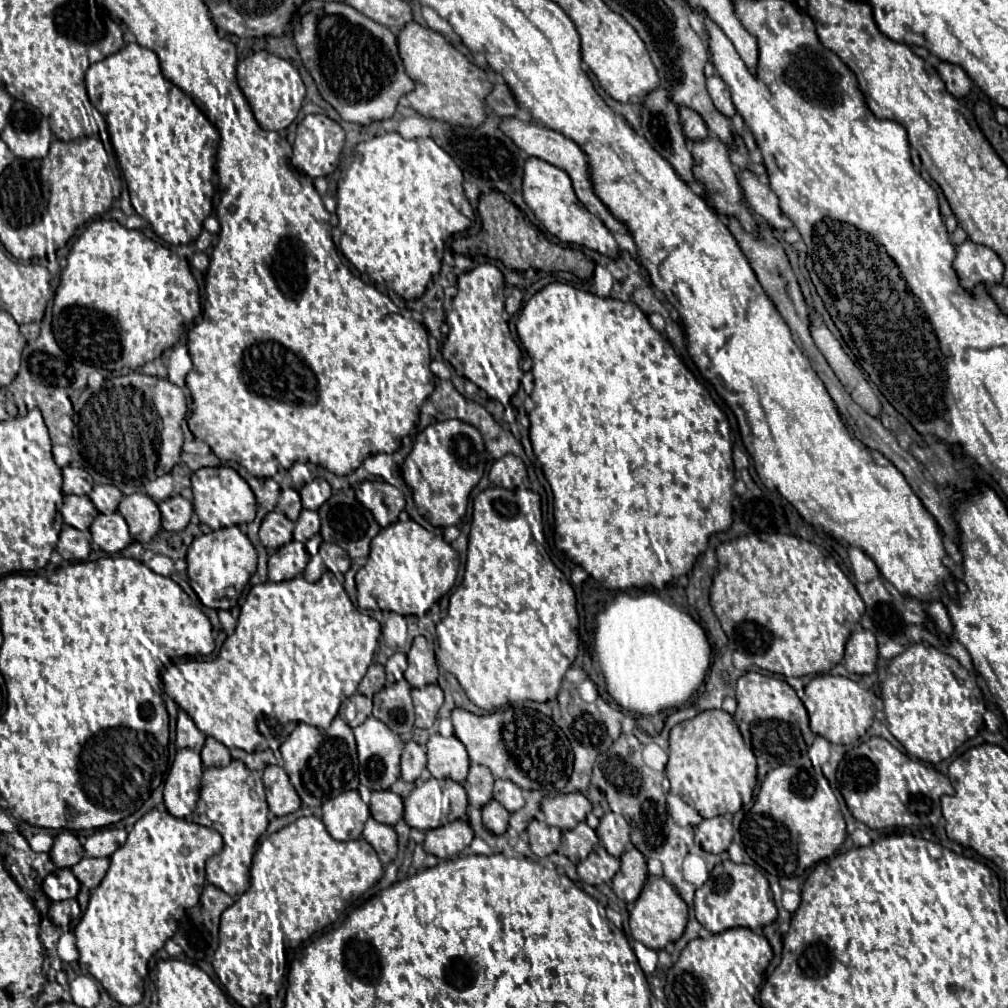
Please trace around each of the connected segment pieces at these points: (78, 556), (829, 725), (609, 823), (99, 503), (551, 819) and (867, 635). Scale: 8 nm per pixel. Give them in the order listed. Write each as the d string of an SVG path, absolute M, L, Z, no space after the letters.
M63 526L57 542L57 552L67 562L81 562L87 560L91 552L91 534L75 530L71 526Z
M821 674L815 676L807 686L805 686L805 708L811 718L811 730L831 744L855 744L859 742L867 728L873 724L875 718L875 694L863 688L861 684L845 678L845 676L831 676L831 674Z
M607 812L601 818L601 824L597 826L597 836L601 846L615 858L619 858L625 852L625 846L629 844L629 824L623 816Z
M97 484L97 486L93 486L93 492L89 494L89 498L101 514L113 514L113 512L117 512L117 506L123 500L123 494L117 486Z
M561 794L555 798L545 798L541 810L547 824L557 826L561 832L573 830L591 812L591 802L583 794Z
M855 630L849 636L845 646L845 668L853 674L871 674L875 672L877 662L877 640L869 630Z

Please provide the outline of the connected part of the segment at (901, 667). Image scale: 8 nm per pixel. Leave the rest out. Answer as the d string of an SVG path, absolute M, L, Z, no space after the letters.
M915 644L909 646L903 654L891 658L885 682L881 684L881 698L885 704L885 718L889 732L903 744L903 748L911 758L917 758L921 762L937 764L941 760L947 760L961 744L975 738L985 724L983 720L985 700L977 688L975 674L965 670L959 664L959 660L933 646Z

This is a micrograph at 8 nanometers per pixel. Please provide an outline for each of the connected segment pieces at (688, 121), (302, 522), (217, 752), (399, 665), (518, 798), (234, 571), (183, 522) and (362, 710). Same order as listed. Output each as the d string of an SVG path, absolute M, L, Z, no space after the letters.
M685 106L679 108L679 120L683 124L683 134L687 140L699 142L707 138L707 126L703 122L703 118L699 118L699 114L695 114L693 110L687 110Z
M301 510L299 520L295 522L295 532L293 538L297 542L307 542L309 538L313 538L319 532L319 514L315 510Z
M207 738L205 746L201 750L201 760L203 760L203 766L205 768L211 768L211 766L227 766L231 762L229 748L223 746L221 742L217 742L215 738Z
M397 652L393 654L384 665L385 671L393 675L395 681L404 678L404 671L407 669L407 656L404 653Z
M497 780L495 790L493 790L493 798L499 804L503 804L509 812L515 812L525 806L523 790L519 786L515 786L511 780Z
M221 528L203 536L197 536L187 550L187 574L189 584L207 608L229 610L237 604L245 584L255 574L257 552L251 540L237 528Z
M173 496L167 498L159 504L161 518L163 518L163 530L169 532L181 532L187 528L191 514L193 514L193 504L185 500L183 496Z
M355 692L351 698L347 698L347 700L343 702L343 708L341 708L341 716L343 716L345 720L347 720L347 706L349 706L349 704L353 704L353 708L355 708L355 714L351 716L349 724L351 724L351 726L363 724L363 720L371 714L371 700L369 700L367 696L359 694L359 692Z

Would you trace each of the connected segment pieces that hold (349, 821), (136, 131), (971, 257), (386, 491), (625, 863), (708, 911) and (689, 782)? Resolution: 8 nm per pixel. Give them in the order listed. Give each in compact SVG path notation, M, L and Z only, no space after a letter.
M357 790L343 792L323 804L323 824L335 840L357 840L369 816L369 806Z
M127 44L105 60L91 64L85 72L85 84L91 104L107 122L118 167L123 170L123 178L127 180L135 212L145 218L153 226L155 234L167 244L189 244L197 240L203 230L203 220L213 208L215 190L211 178L215 172L215 154L221 140L217 128L183 90L163 78L157 54L139 44Z
M965 240L961 246L957 246L953 268L967 292L977 288L979 284L987 288L999 284L1003 276L1003 262L999 260L999 256L991 248L973 244L971 240Z
M361 482L355 488L355 496L373 512L381 528L393 524L405 508L403 494L387 482Z
M629 848L621 856L621 870L613 878L613 892L623 902L635 902L647 880L647 862L637 848Z
M725 860L711 870L709 880L695 890L695 916L699 924L717 934L729 928L763 928L777 920L777 906L773 902L767 878L749 864L735 864Z
M705 710L699 712L695 718L685 720L671 728L669 734L669 762L665 768L665 774L671 782L671 794L679 794L689 806L703 816L703 818L715 818L721 814L735 814L753 799L753 791L757 784L757 764L753 752L745 746L741 732L733 720L731 714L723 710Z

